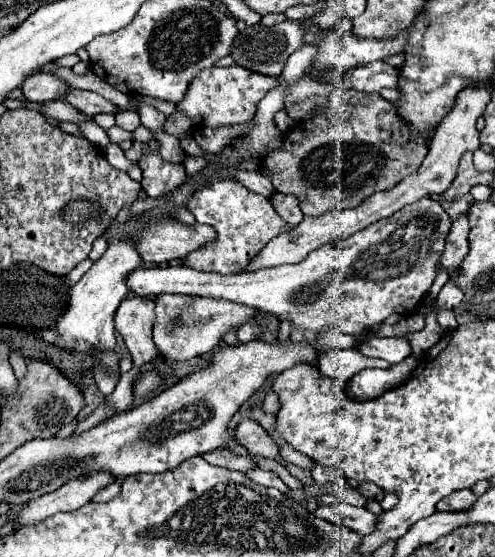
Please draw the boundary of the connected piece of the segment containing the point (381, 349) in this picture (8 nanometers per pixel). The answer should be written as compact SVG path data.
M370 338L358 344L358 350L370 358L382 358L390 364L398 364L412 354L406 338Z

